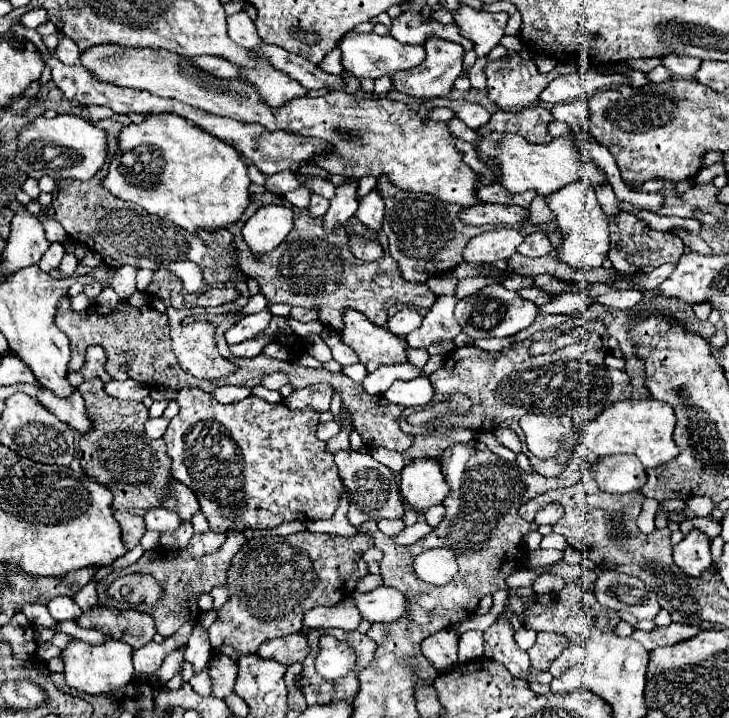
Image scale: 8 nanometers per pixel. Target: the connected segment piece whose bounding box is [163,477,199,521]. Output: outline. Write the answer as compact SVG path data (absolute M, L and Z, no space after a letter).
M173 477L169 479L169 483L171 483L171 489L167 495L163 495L163 505L177 511L181 521L189 521L199 511L199 501L195 493L187 485L175 481Z

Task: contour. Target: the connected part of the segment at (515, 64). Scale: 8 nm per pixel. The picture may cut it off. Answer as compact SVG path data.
M507 53L507 57L503 59L495 59L489 61L489 65L485 67L485 75L487 75L487 91L489 91L489 99L495 101L501 109L513 109L513 107L527 107L533 101L539 99L539 93L547 87L547 83L559 75L565 73L577 73L579 71L578 63L558 63L557 67L543 75L537 71L535 63L531 59L523 59L517 53Z

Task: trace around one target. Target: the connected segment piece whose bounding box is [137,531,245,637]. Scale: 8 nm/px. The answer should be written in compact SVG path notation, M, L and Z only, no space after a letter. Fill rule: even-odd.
M229 531L225 545L219 547L217 553L211 553L207 557L201 559L193 559L191 555L187 555L185 551L173 551L173 549L149 549L143 553L143 557L137 563L145 563L145 573L155 577L161 587L163 587L163 599L159 601L159 605L155 607L145 607L145 613L149 613L155 621L157 633L161 633L163 637L171 637L173 633L177 633L177 629L189 621L197 621L201 615L201 609L197 605L197 599L201 593L209 593L213 587L221 587L225 585L227 579L227 561L241 549L241 545L245 543L243 533L239 531Z

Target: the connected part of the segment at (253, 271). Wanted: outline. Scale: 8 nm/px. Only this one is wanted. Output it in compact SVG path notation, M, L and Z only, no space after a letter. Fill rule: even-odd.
M270 192L251 197L249 208L242 214L235 225L227 225L225 229L233 235L233 243L237 249L236 265L247 277L255 277L261 285L261 293L267 297L269 303L287 303L291 307L317 307L320 321L324 326L330 326L335 331L343 328L343 309L353 307L367 315L367 319L379 327L387 325L387 309L397 301L415 305L415 307L431 307L435 303L435 295L429 291L425 283L409 283L403 281L397 261L389 255L387 237L381 231L379 243L383 245L385 255L379 261L365 263L353 257L347 245L347 235L351 229L337 228L327 233L323 228L322 217L313 218L308 209L297 209L294 225L289 237L273 249L263 261L255 261L247 243L241 237L241 221L244 223L260 207L275 204L284 206L284 197Z

